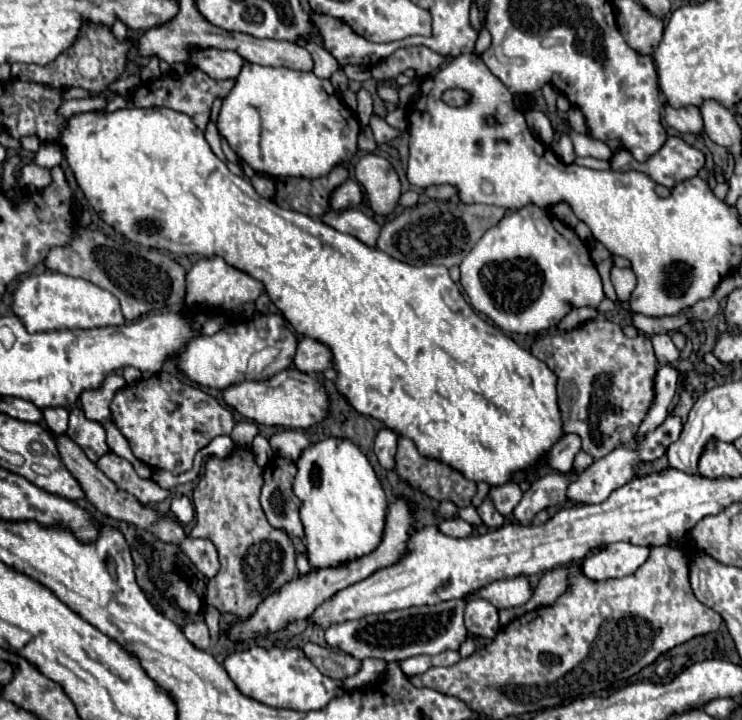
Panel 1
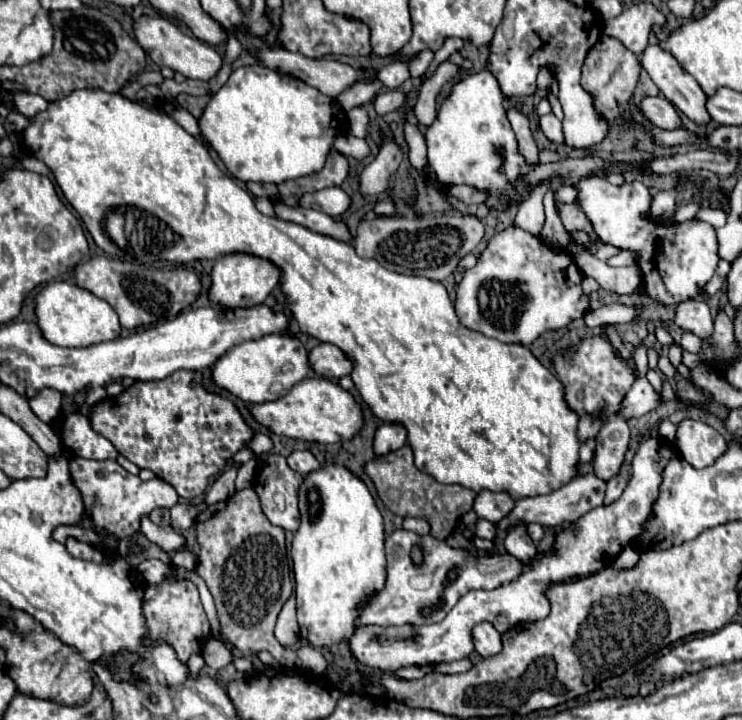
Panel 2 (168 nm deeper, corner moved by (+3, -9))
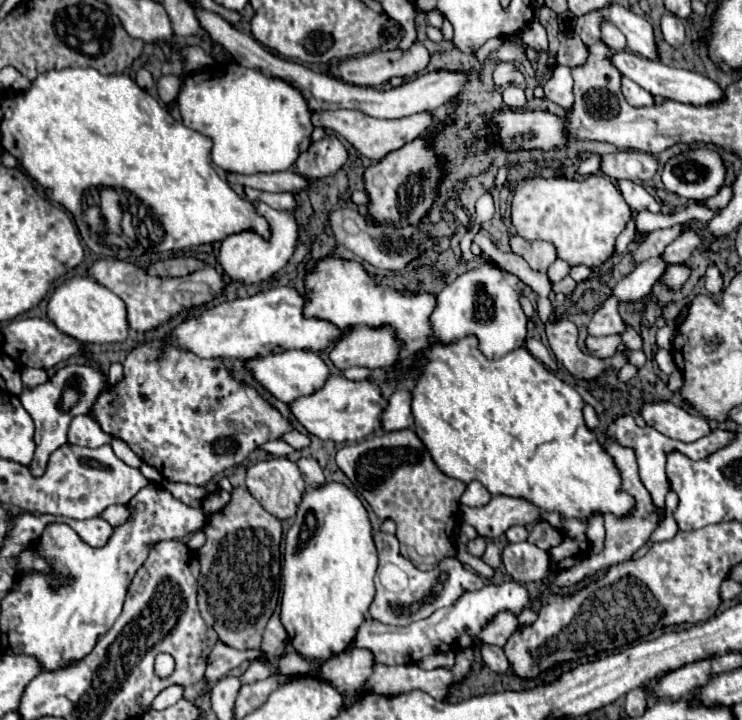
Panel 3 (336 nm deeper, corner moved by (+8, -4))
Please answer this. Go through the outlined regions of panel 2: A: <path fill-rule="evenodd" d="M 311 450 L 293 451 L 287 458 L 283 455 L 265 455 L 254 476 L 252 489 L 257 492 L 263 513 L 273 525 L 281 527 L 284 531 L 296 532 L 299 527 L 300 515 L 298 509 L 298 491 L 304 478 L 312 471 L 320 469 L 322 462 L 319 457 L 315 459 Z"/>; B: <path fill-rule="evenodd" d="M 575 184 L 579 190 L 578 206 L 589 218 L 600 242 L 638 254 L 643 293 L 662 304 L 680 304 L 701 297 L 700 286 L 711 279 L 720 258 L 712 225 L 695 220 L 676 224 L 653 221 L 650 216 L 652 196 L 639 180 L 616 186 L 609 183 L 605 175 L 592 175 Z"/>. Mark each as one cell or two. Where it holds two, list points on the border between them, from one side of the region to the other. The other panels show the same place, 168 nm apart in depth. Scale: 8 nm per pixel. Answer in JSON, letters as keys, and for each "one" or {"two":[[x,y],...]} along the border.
{"A":{"two":[[286,458],[287,464],[303,478]]},"B":"one"}

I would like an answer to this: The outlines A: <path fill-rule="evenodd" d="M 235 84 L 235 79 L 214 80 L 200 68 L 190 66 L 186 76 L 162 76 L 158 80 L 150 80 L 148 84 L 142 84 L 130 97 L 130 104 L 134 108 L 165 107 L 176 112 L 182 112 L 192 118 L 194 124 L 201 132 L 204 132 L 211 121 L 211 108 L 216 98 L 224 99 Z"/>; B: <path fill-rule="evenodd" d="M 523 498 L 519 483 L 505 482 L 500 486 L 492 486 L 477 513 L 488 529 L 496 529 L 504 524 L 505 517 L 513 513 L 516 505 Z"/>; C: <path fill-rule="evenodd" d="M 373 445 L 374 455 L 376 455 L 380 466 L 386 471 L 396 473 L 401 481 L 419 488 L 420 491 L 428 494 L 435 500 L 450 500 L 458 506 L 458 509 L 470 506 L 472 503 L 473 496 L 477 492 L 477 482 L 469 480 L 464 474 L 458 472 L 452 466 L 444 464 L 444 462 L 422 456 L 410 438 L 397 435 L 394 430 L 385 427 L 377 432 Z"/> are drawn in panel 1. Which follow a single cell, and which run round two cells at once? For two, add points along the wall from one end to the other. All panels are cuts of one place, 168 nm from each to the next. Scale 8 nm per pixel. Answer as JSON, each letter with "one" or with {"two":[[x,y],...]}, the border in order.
{"A":"one","B":{"two":[[489,495],[488,497],[495,509],[504,517]]},"C":{"two":[[397,435],[395,453],[394,471]]}}

